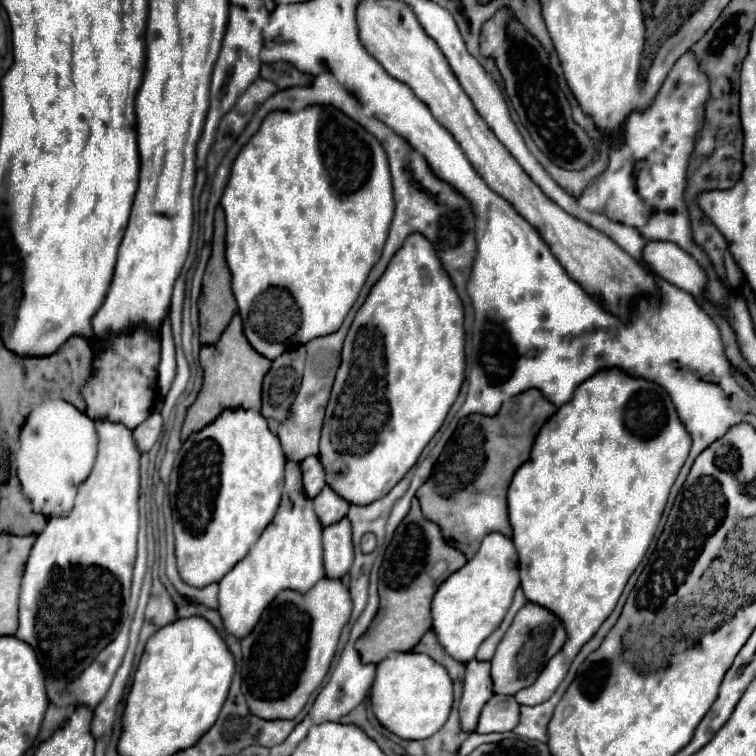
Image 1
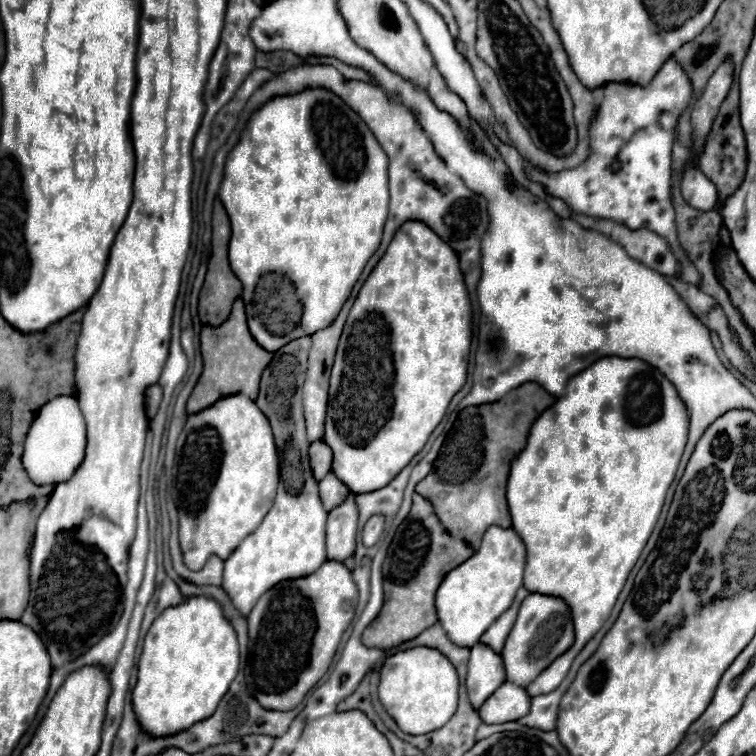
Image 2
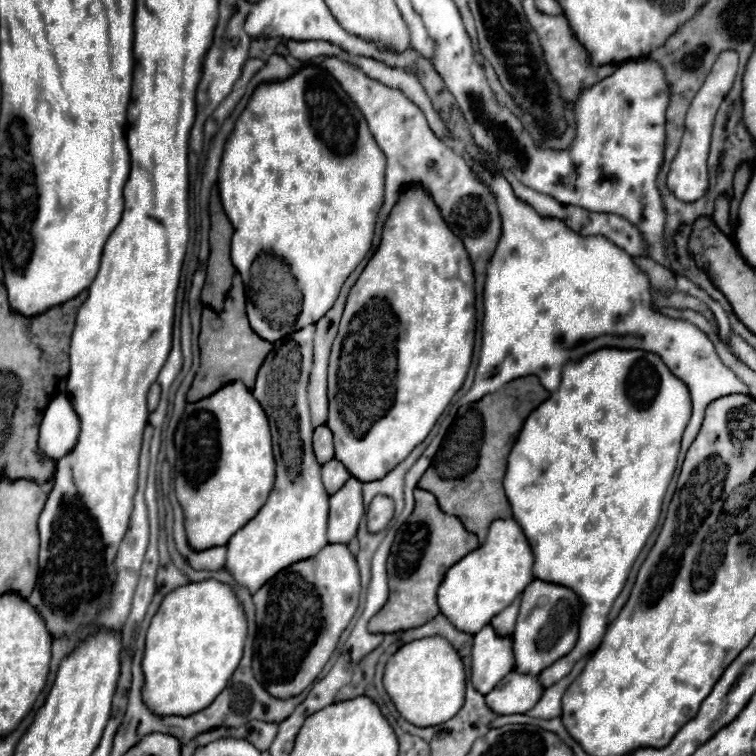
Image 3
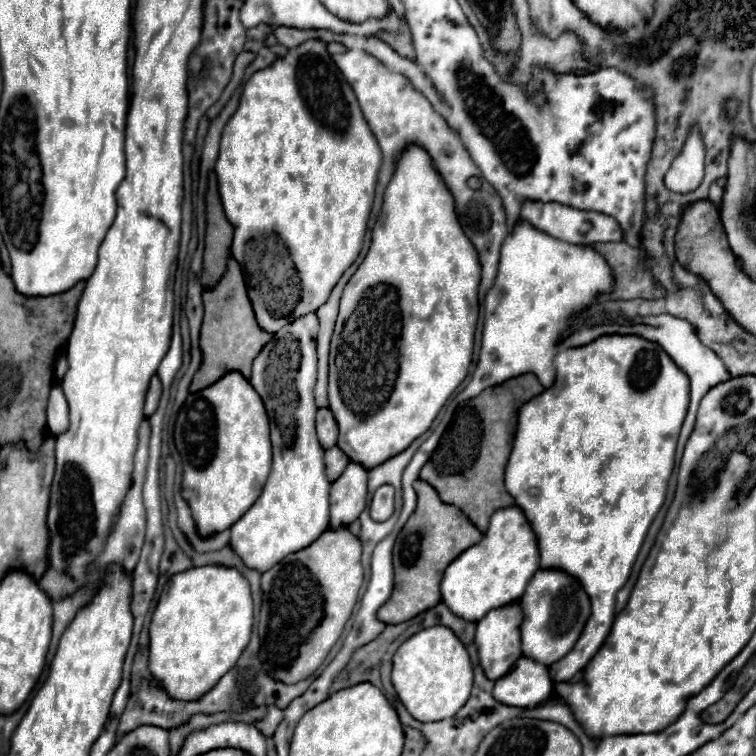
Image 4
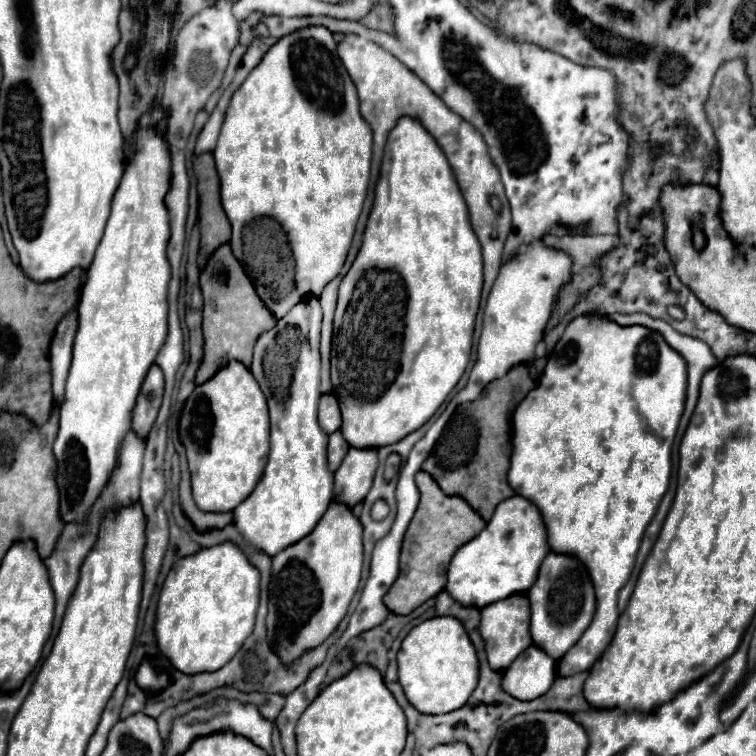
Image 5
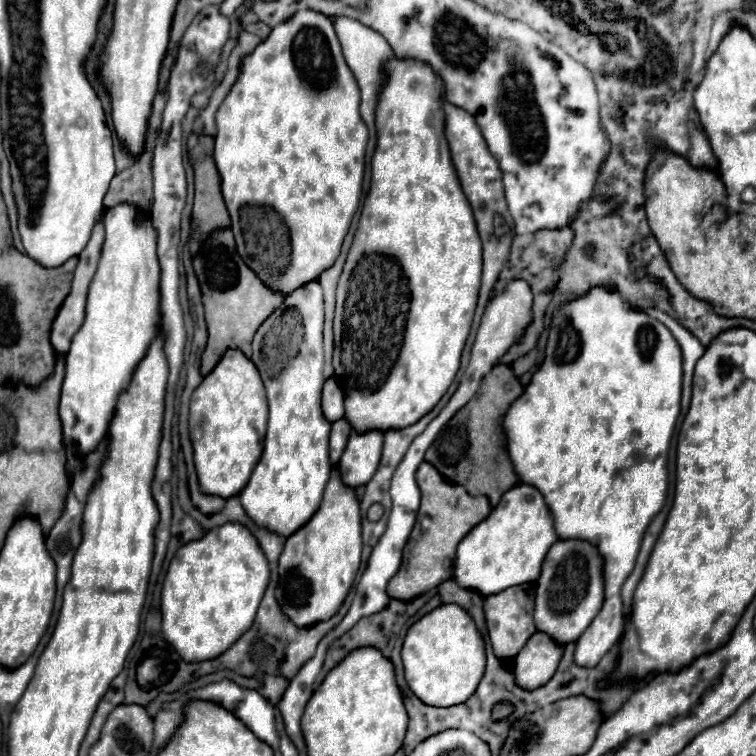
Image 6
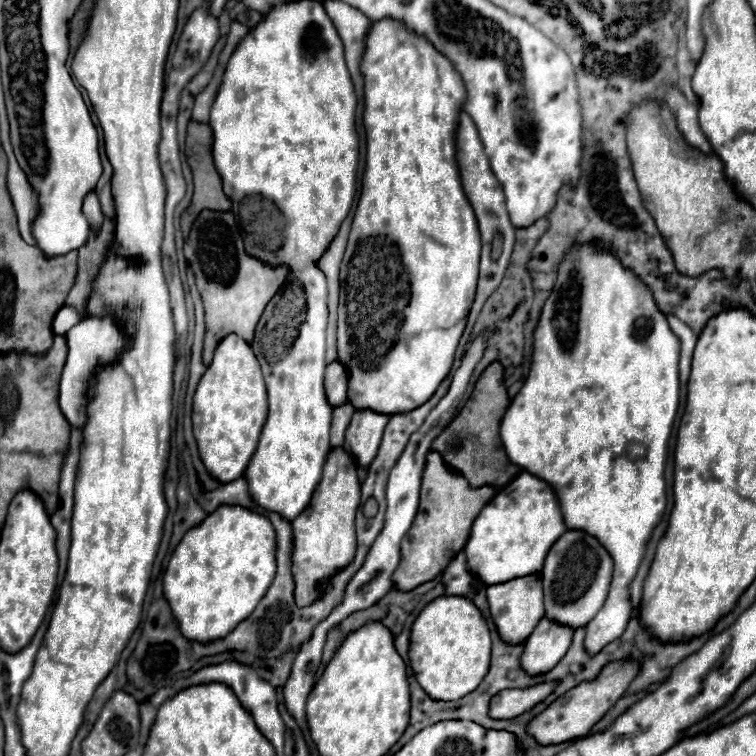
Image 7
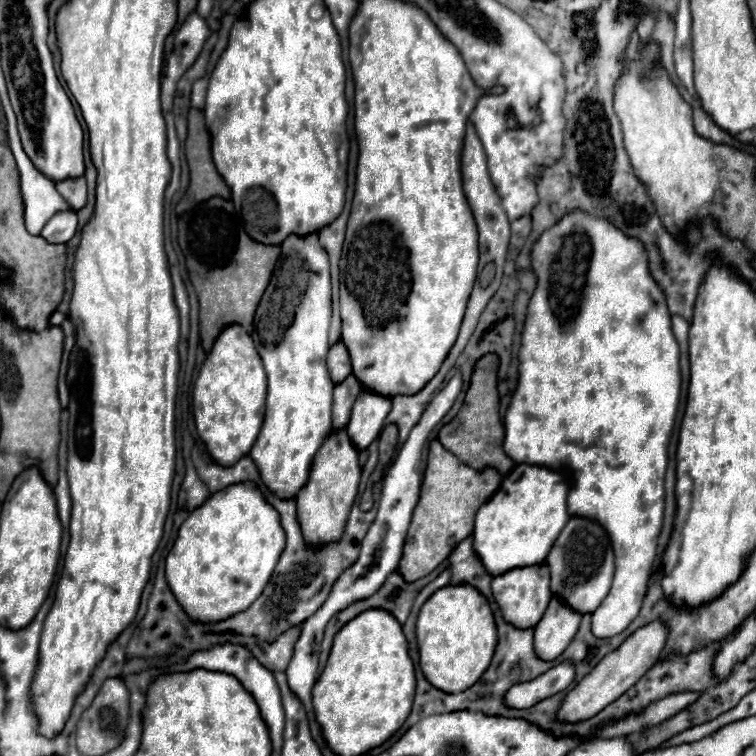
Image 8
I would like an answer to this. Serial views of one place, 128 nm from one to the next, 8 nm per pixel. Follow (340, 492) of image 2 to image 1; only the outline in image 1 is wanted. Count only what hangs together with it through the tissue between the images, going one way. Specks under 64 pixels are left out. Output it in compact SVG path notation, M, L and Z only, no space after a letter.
M328 484L314 498L314 510L318 512L318 518L322 520L322 526L338 522L342 516L346 516L348 506L350 506L350 502L346 502L342 496L338 496Z

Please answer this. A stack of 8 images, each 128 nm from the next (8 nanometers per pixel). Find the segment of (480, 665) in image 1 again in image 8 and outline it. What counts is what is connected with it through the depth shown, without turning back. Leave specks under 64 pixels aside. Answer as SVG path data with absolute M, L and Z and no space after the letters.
M546 562L542 564L534 564L534 566L526 566L526 568L512 568L500 576L496 576L492 580L492 594L504 614L504 618L518 626L518 628L528 628L538 624L538 620L542 618L544 610L548 608L550 602L550 568Z

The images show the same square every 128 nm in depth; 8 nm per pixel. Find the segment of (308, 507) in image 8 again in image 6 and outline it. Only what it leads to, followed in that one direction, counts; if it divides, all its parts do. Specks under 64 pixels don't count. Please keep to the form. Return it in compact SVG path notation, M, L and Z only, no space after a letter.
M332 466L320 508L300 530L296 530L286 540L278 560L280 590L276 596L282 604L282 610L290 616L290 620L294 620L294 624L310 626L318 620L328 620L338 610L360 568L360 550L360 502L356 492L344 486L340 468Z

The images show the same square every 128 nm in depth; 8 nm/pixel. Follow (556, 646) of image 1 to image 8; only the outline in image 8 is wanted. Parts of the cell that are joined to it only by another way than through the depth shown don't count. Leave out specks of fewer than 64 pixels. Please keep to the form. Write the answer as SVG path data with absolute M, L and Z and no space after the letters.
M572 516L546 556L552 574L552 592L558 592L580 614L594 612L608 596L614 578L614 550L608 532L594 520Z

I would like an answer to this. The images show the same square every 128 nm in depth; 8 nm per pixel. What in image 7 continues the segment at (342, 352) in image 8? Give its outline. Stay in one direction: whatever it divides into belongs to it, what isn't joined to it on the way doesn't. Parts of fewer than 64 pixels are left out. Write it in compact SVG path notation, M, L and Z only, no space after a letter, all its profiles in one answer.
M334 360L332 364L326 366L326 396L332 406L342 404L346 400L346 390L348 390L348 372L346 368Z

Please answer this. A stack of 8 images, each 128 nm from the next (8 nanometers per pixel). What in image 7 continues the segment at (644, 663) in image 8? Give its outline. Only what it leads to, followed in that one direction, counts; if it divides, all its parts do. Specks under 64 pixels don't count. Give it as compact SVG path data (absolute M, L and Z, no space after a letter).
M636 658L606 664L594 680L582 682L576 688L568 690L564 696L554 700L542 714L538 714L528 724L526 728L528 734L532 734L540 744L550 744L550 742L558 744L558 742L566 742L578 736L586 736L590 728L608 712L608 708L612 708L612 704L616 704L622 698L630 682L636 678L638 670L640 670L640 664Z

